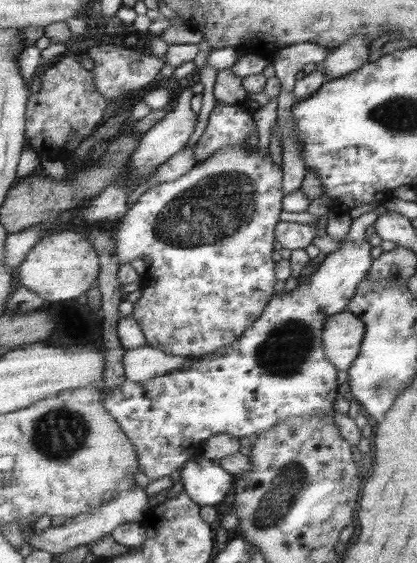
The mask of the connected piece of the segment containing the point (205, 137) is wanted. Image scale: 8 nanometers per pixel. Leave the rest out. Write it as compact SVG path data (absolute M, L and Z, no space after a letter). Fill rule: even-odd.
M217 102L210 113L206 129L194 149L196 165L204 162L213 152L225 146L245 145L254 130L254 118L244 105Z

